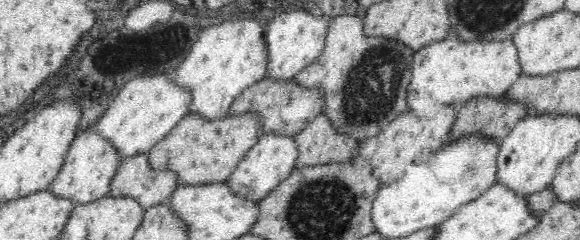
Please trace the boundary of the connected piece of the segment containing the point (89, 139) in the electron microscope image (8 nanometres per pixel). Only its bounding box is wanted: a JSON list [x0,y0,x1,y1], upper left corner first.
[50,127,122,203]

